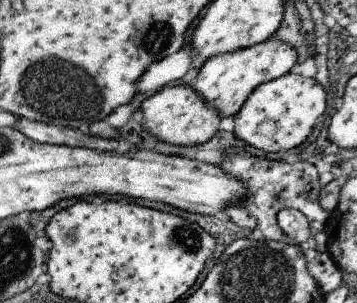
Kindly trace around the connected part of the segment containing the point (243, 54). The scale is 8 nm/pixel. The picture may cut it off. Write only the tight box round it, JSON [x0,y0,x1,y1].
[190,40,298,118]

